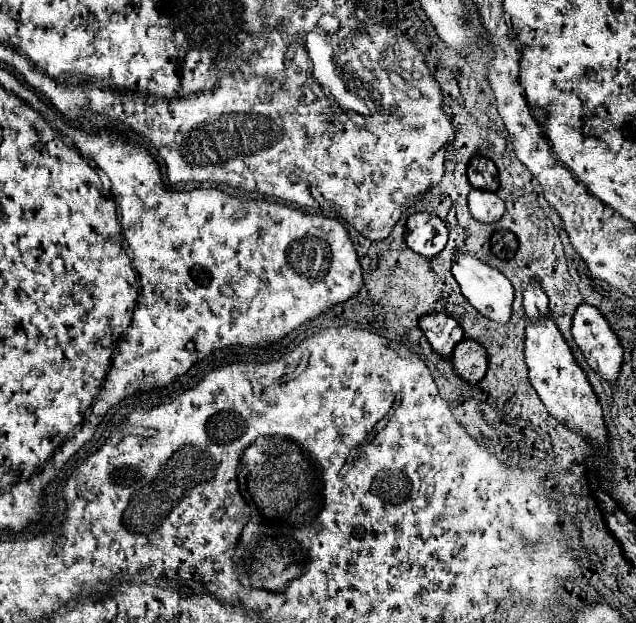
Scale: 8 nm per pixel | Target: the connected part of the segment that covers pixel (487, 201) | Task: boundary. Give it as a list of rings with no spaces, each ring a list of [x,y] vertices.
[[[473,189],[467,199],[469,199],[471,215],[483,223],[493,223],[493,221],[501,219],[501,215],[505,211],[505,203],[493,191]]]

